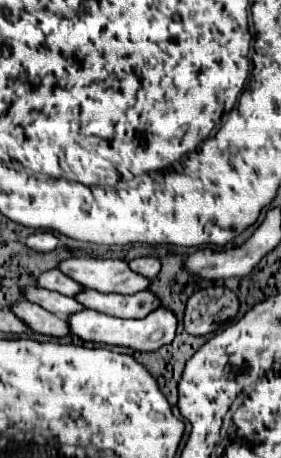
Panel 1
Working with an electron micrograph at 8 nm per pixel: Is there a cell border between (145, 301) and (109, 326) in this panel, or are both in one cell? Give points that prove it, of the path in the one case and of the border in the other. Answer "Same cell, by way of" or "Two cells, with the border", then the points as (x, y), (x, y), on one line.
Two cells, with the border (86, 308), (123, 319), (144, 319), (151, 311), (158, 309), (160, 306)

